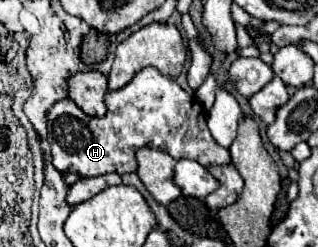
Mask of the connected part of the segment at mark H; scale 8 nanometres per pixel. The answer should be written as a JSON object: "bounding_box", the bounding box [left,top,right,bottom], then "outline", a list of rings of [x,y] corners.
{"bounding_box":[49,66,231,176],"outline":[[[147,66],[143,68],[125,88],[109,92],[107,96],[107,114],[103,118],[89,116],[81,108],[77,108],[71,100],[57,102],[49,114],[49,144],[51,144],[51,162],[59,172],[77,172],[79,176],[101,176],[109,172],[125,174],[137,170],[135,160],[135,146],[149,146],[171,152],[177,160],[191,158],[197,160],[203,166],[225,166],[231,164],[231,156],[225,148],[221,148],[209,134],[207,122],[203,116],[203,106],[199,100],[195,100],[191,94],[187,94],[175,80],[163,76],[159,70]]]}

